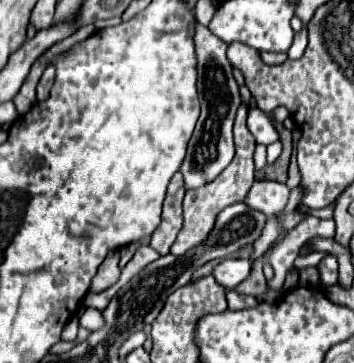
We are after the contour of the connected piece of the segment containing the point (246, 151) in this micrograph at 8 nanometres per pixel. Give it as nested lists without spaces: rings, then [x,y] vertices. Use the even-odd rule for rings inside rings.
[[[241,106],[237,112],[237,118],[235,118],[235,158],[233,158],[233,162],[219,174],[219,178],[209,182],[209,186],[201,186],[199,190],[189,190],[185,194],[185,198],[183,198],[183,228],[179,230],[177,240],[171,246],[171,254],[179,256],[179,254],[187,252],[191,246],[197,246],[199,242],[203,242],[207,238],[207,234],[211,232],[211,226],[215,224],[215,214],[219,214],[219,210],[223,210],[229,204],[243,202],[243,198],[247,196],[247,192],[253,184],[253,172],[255,172],[255,166],[253,166],[255,138],[251,138],[245,118],[247,118],[247,106]]]

